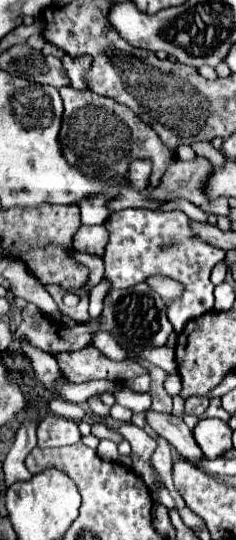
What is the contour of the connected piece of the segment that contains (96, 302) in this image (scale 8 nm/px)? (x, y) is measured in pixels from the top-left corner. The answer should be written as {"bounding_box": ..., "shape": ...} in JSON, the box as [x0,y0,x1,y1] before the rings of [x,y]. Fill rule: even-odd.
{"bounding_box":[89,281,109,319],"shape":[[[101,281],[95,291],[91,291],[91,297],[89,297],[89,315],[91,319],[97,319],[103,311],[103,299],[105,299],[105,293],[109,291],[109,283],[107,281]]]}

